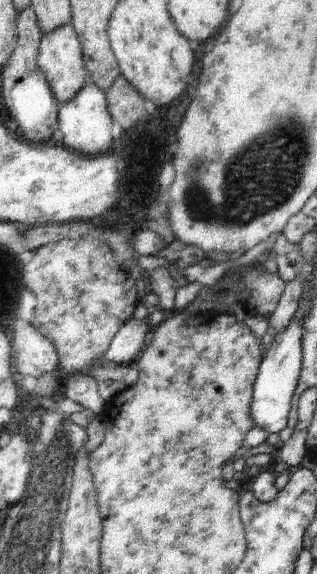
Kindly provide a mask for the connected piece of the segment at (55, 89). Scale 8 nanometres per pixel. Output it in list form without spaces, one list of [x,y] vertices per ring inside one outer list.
[[[73,24],[57,27],[51,33],[43,33],[41,49],[38,57],[39,67],[47,74],[52,93],[61,105],[75,99],[75,95],[89,83],[90,73],[83,55],[82,41]]]

